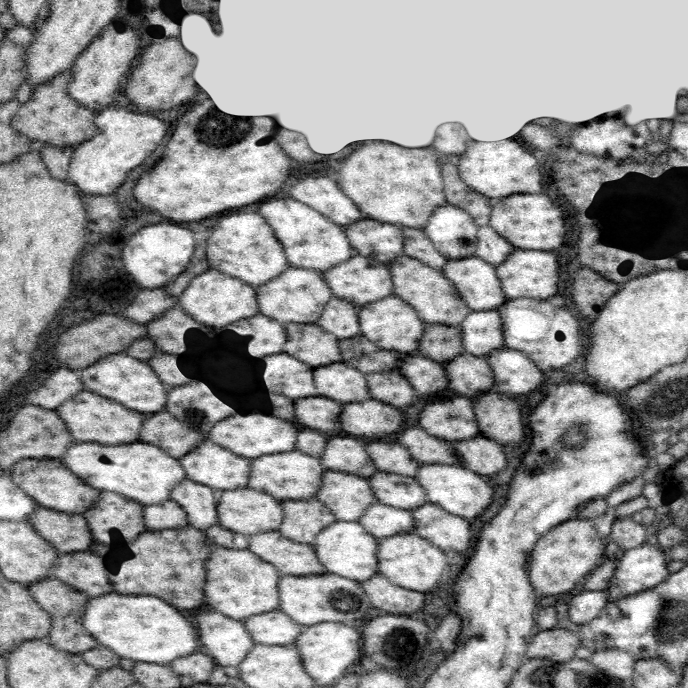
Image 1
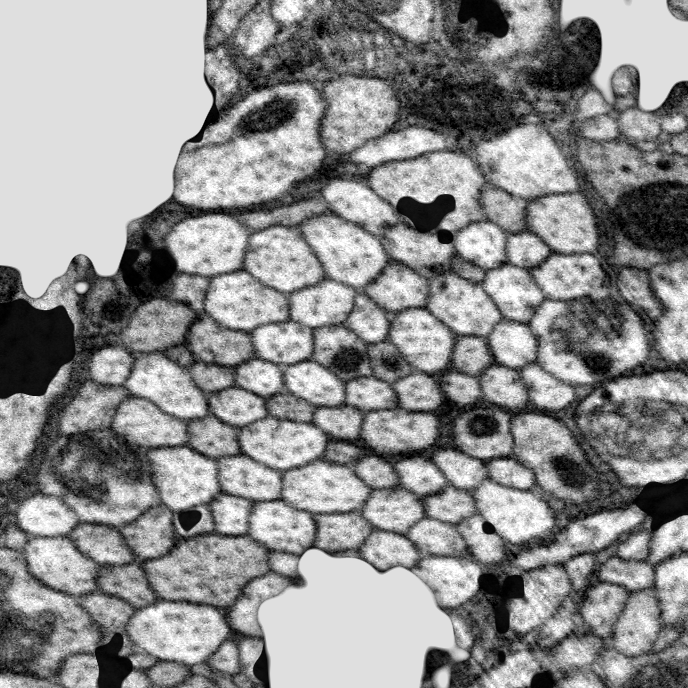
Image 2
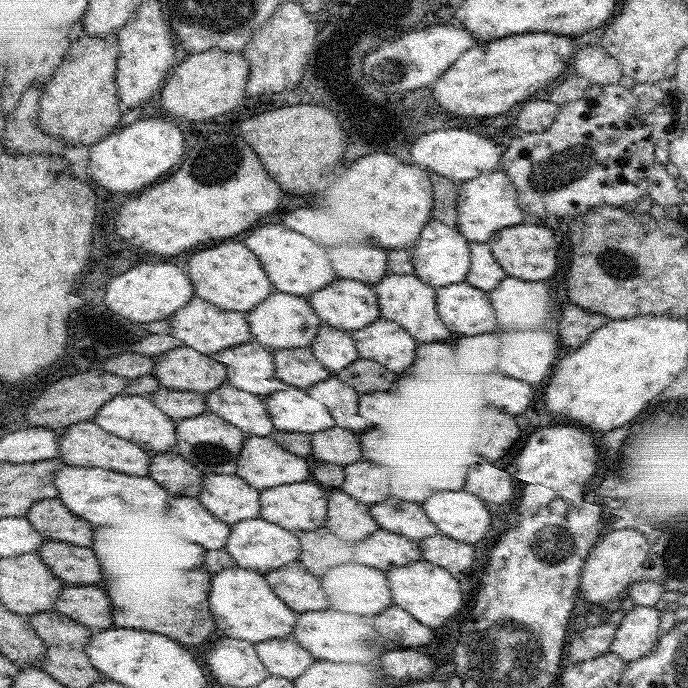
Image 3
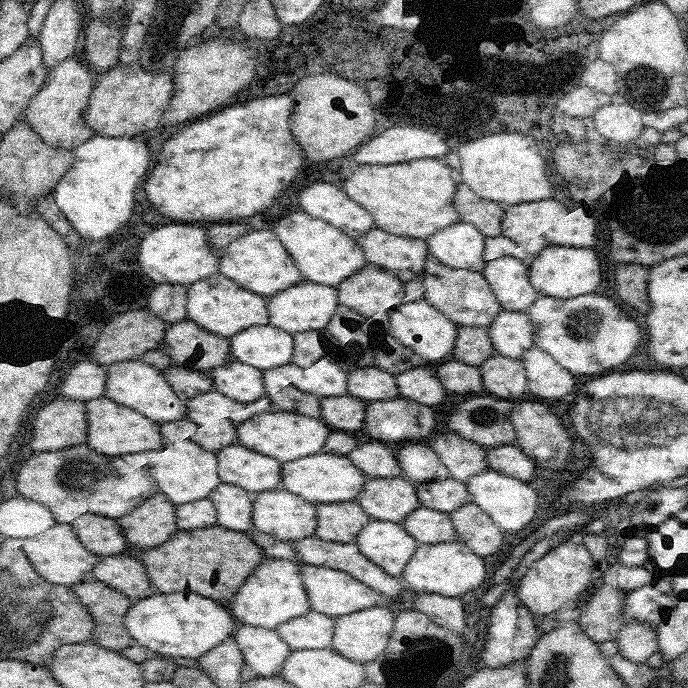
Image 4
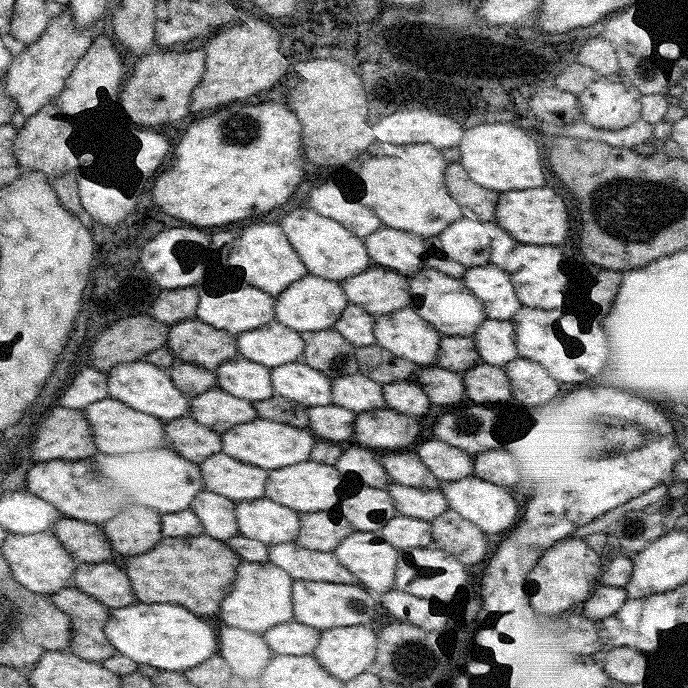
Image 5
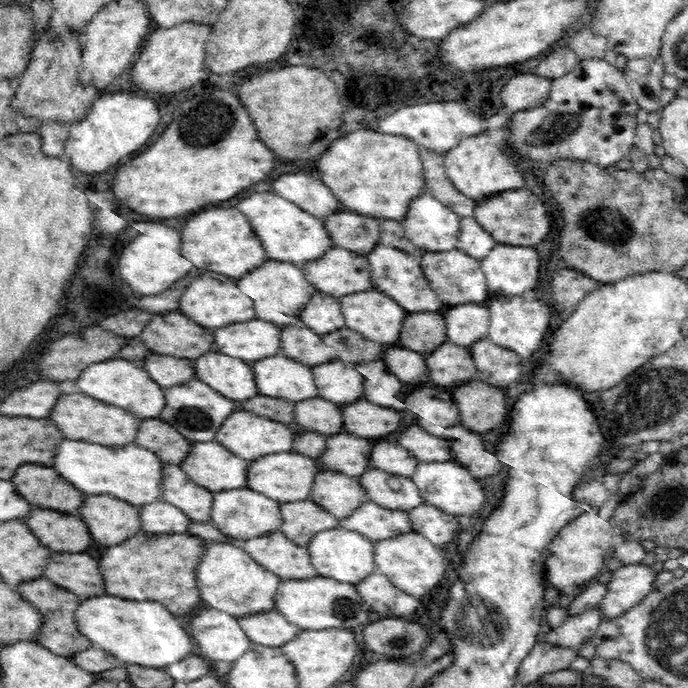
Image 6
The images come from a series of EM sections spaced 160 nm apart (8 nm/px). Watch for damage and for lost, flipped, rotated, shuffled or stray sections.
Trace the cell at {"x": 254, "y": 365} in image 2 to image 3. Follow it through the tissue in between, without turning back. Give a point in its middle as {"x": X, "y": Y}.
{"x": 247, "y": 413}

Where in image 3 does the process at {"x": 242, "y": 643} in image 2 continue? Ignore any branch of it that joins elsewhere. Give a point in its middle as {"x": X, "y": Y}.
{"x": 235, "y": 663}

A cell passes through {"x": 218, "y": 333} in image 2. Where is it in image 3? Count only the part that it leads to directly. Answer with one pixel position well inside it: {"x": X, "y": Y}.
{"x": 184, "y": 369}

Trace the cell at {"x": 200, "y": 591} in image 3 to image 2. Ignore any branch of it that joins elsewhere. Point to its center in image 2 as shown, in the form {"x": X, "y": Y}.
{"x": 209, "y": 570}

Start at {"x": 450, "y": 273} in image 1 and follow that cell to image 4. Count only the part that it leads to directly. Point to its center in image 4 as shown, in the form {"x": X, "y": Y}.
{"x": 506, "y": 276}

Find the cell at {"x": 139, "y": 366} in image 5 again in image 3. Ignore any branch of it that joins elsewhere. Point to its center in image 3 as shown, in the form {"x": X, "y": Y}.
{"x": 131, "y": 418}

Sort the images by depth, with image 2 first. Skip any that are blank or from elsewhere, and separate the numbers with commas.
2, 4, 5, 1, 6, 3

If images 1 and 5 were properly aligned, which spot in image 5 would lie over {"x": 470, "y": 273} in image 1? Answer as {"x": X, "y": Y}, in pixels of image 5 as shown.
{"x": 476, "y": 279}

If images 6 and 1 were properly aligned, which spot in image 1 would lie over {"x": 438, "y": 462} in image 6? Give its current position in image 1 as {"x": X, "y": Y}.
{"x": 430, "y": 457}

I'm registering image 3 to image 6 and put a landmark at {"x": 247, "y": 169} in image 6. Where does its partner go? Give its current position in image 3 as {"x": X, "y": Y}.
{"x": 267, "y": 205}

